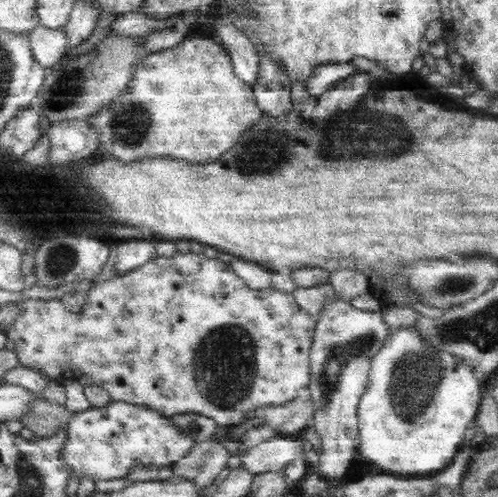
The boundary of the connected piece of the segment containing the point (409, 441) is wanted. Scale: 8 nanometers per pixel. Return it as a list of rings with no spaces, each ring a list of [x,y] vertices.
[[[397,330],[384,348],[372,358],[369,379],[356,405],[355,452],[378,466],[384,475],[410,476],[446,470],[464,442],[468,424],[474,422],[481,404],[480,383],[448,354],[436,358],[423,350],[417,336],[409,330]]]

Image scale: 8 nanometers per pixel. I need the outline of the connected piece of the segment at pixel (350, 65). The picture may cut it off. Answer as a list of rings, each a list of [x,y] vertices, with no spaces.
[[[353,59],[339,63],[323,64],[323,66],[316,68],[316,71],[312,74],[312,78],[308,80],[308,92],[314,98],[332,86],[340,84],[342,80],[358,76],[358,74],[365,73]]]

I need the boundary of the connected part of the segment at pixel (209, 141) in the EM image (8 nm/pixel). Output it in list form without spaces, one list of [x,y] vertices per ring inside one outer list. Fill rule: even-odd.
[[[195,34],[187,36],[172,48],[148,54],[146,60],[138,64],[134,78],[126,90],[117,94],[95,116],[94,130],[99,144],[122,161],[131,161],[144,155],[170,154],[174,158],[200,162],[213,161],[218,154],[228,151],[250,126],[256,125],[263,118],[253,89],[237,78],[230,55],[223,44],[216,43],[210,37],[203,38]]]

